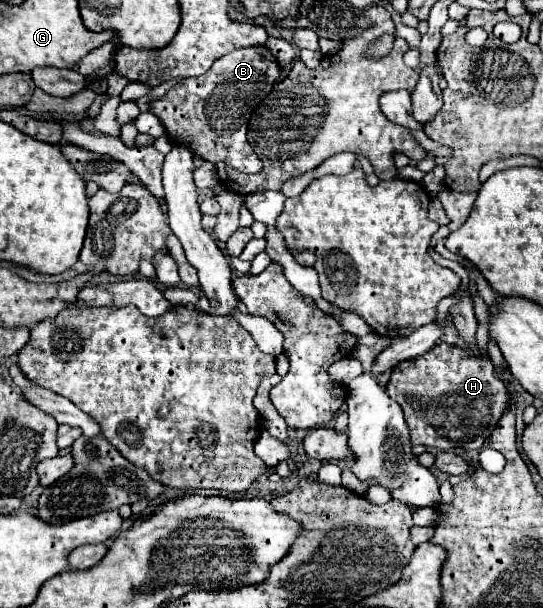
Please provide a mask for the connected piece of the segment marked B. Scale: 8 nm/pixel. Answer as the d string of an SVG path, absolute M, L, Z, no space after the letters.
M244 47L220 57L204 77L184 79L182 85L170 89L162 99L150 101L150 113L154 113L162 121L170 141L186 145L194 155L212 163L222 161L240 173L258 173L262 169L262 161L252 151L246 139L248 119L254 113L256 105L272 91L272 85L278 79L278 75L280 75L280 65L266 47Z

